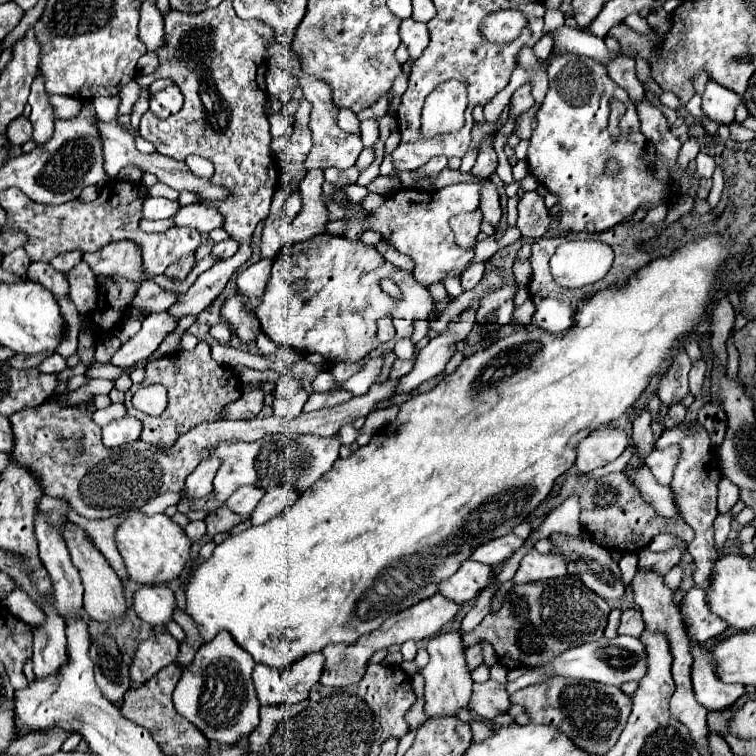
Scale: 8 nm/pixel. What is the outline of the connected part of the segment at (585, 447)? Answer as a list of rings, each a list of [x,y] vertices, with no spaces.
[[[603,426],[593,430],[577,444],[577,472],[587,474],[599,466],[613,462],[627,448],[627,436],[621,428]]]

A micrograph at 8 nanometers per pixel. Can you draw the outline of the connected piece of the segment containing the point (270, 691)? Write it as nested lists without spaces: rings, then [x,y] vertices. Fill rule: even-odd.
[[[313,652],[299,658],[289,670],[255,664],[253,684],[259,702],[265,704],[295,704],[307,698],[313,684],[319,682],[323,674],[325,656],[323,652]]]

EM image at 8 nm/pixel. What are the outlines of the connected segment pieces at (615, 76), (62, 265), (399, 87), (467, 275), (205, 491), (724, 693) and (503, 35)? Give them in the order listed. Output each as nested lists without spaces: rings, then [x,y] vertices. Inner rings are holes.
[[[619,54],[617,58],[613,58],[613,62],[605,62],[603,66],[607,68],[609,78],[629,92],[633,102],[637,102],[641,98],[641,94],[645,90],[643,90],[643,84],[635,76],[635,60],[633,58],[625,58]]]
[[[67,252],[67,254],[61,254],[61,256],[53,258],[51,266],[55,270],[59,270],[59,272],[69,272],[69,270],[73,270],[81,262],[81,256],[83,256],[81,252]]]
[[[401,73],[394,81],[390,88],[391,100],[395,97],[401,96],[407,89],[408,76],[405,73]]]
[[[479,262],[479,264],[471,264],[463,274],[461,274],[461,286],[465,290],[471,290],[483,276],[483,270],[485,270],[485,262]]]
[[[205,460],[201,462],[185,480],[185,488],[183,488],[183,498],[205,498],[213,492],[213,478],[215,472],[219,468],[219,460]]]
[[[689,636],[693,666],[691,666],[691,682],[695,690],[695,698],[707,710],[725,710],[729,708],[743,692],[743,684],[725,684],[717,674],[713,674],[713,658],[709,658],[709,648],[701,646],[697,640]]]
[[[501,10],[501,12],[495,12],[491,16],[487,16],[483,20],[483,26],[481,26],[481,34],[485,34],[487,40],[491,42],[511,42],[515,40],[523,26],[527,24],[525,16],[517,10]]]

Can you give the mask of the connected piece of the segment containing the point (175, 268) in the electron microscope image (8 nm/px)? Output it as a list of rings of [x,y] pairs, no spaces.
[[[193,254],[191,256],[183,256],[179,262],[171,264],[169,270],[165,270],[165,276],[173,278],[173,280],[185,280],[193,266],[195,266],[195,256]]]

